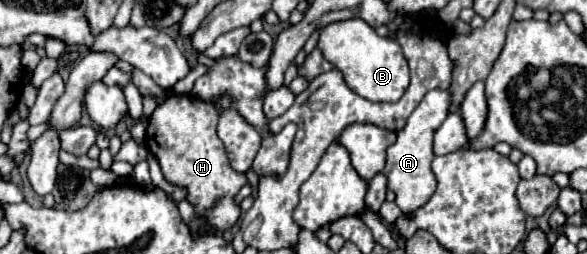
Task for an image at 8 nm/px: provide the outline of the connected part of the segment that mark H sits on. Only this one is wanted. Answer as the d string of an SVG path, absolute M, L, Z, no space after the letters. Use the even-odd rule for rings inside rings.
M170 94L148 118L146 146L158 158L166 180L188 188L186 200L194 204L196 216L208 218L216 232L222 232L240 218L234 196L246 184L246 176L230 168L224 144L216 136L216 124L218 112L212 104L204 104L192 94Z

